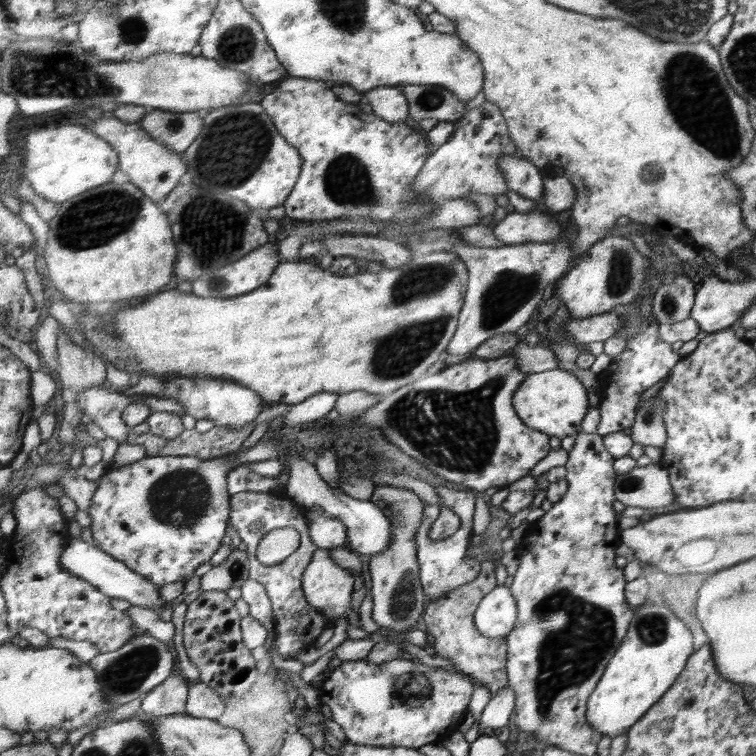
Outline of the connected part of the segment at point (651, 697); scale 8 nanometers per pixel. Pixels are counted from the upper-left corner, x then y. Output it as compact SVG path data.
M644 604L636 609L636 617L632 618L628 633L624 636L617 652L608 662L604 676L600 677L596 688L590 694L587 706L588 724L610 738L622 734L626 735L629 732L629 728L636 724L646 714L646 711L650 710L650 707L658 702L670 689L670 686L676 682L676 678L686 667L687 659L694 653L692 632L669 607Z

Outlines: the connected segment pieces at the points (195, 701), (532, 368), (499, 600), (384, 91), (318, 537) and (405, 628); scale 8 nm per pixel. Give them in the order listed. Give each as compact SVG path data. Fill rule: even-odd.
M201 681L192 683L189 693L189 705L185 706L185 714L195 717L217 718L224 712L225 702L222 697Z
M519 341L510 350L510 353L517 355L518 367L527 374L538 374L557 368L556 355L544 346L532 347L523 341Z
M497 586L485 596L474 618L482 635L496 639L496 636L507 636L514 629L518 614L514 597L509 586Z
M380 86L362 94L373 113L388 122L409 123L409 106L404 93L396 87Z
M319 514L312 521L310 534L317 548L333 549L343 546L348 537L348 530L341 520L327 519Z
M374 484L375 489L371 496L389 518L393 533L389 547L380 554L375 554L370 559L368 571L371 574L371 596L373 608L371 610L372 621L386 631L402 633L402 639L412 626L418 624L424 610L424 592L418 582L418 561L416 534L424 518L425 503L413 490L405 490L397 486L387 484Z

